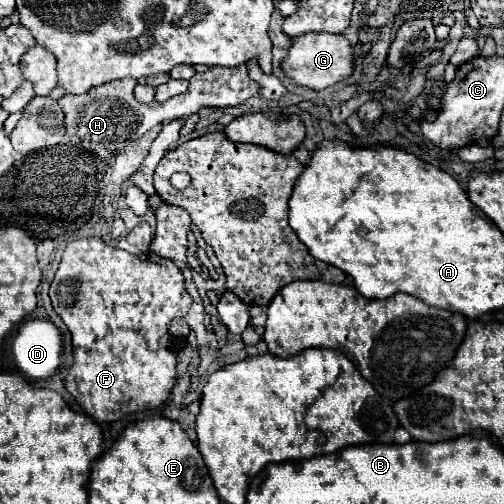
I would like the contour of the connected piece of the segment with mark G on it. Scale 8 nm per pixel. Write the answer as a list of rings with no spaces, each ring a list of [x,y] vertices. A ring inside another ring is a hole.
[[[308,33],[308,35],[292,39],[292,47],[288,49],[288,55],[282,67],[286,75],[292,77],[298,85],[306,85],[310,89],[320,91],[348,79],[354,73],[354,61],[356,61],[356,51],[344,35]]]

